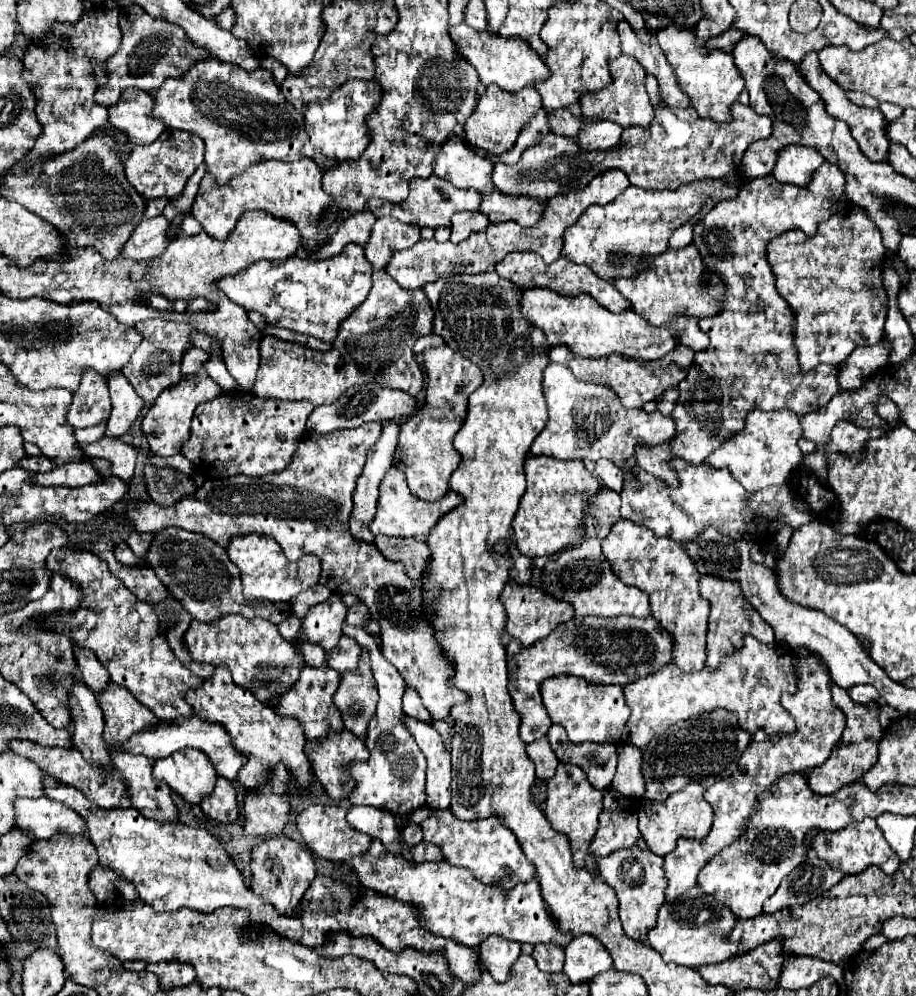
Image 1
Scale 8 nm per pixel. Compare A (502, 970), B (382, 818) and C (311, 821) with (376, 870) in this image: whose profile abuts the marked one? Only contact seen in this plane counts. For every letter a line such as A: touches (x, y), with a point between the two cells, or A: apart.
A: touches (500, 936)
B: touches (384, 847)
C: touches (363, 852)

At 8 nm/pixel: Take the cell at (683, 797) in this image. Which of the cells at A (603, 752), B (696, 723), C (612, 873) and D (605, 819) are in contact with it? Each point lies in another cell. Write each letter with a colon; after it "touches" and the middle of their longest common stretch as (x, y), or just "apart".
A: apart
B: touches (674, 791)
C: touches (656, 853)
D: touches (637, 820)

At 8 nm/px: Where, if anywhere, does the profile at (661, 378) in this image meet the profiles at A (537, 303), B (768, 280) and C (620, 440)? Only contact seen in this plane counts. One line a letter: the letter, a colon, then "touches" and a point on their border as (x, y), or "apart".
A: touches (655, 358)
B: touches (688, 370)
C: touches (620, 401)

